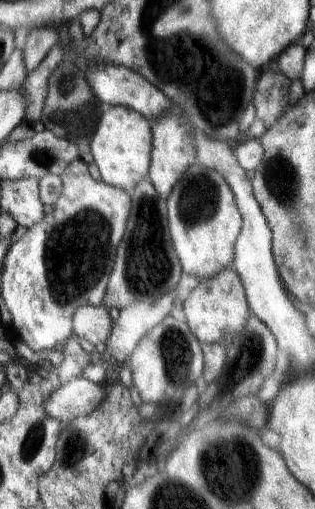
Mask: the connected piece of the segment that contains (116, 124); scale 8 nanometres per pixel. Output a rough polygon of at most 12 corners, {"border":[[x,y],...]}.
{"border":[[112,106],[91,153],[106,184],[131,196],[148,177],[151,123]]}

